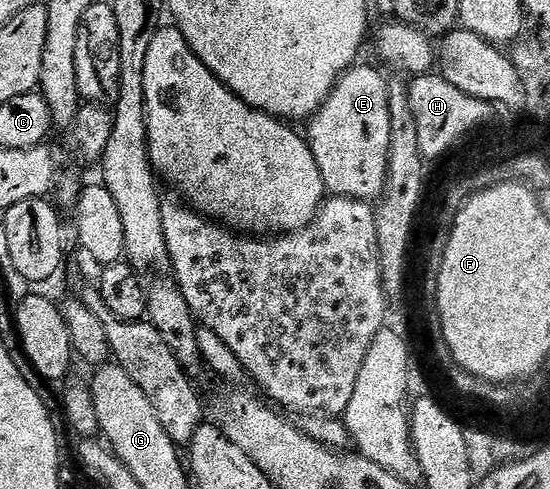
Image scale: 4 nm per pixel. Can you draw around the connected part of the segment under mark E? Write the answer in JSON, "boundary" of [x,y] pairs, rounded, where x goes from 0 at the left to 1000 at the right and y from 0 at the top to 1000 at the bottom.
{"boundary":[[[644,133],[615,162],[595,207],[575,235],[560,245],[558,290],[580,337],[580,354],[591,372],[591,389],[600,401],[622,399],[633,407],[678,411],[698,393],[700,364],[707,344],[711,305],[711,223],[707,221],[707,162],[693,155],[678,137]]]}

